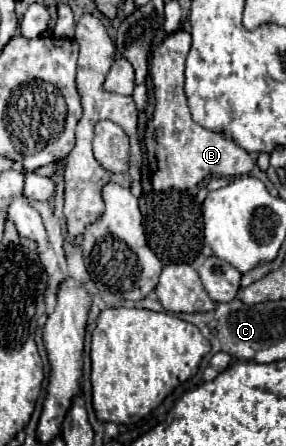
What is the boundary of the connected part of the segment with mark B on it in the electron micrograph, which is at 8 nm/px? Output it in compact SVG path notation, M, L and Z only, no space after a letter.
M178 30L156 46L150 60L156 108L152 118L146 122L144 146L154 190L188 190L208 176L244 176L254 168L254 158L234 140L228 140L222 132L206 130L192 120L184 96L184 62L190 44L190 34L186 30Z

